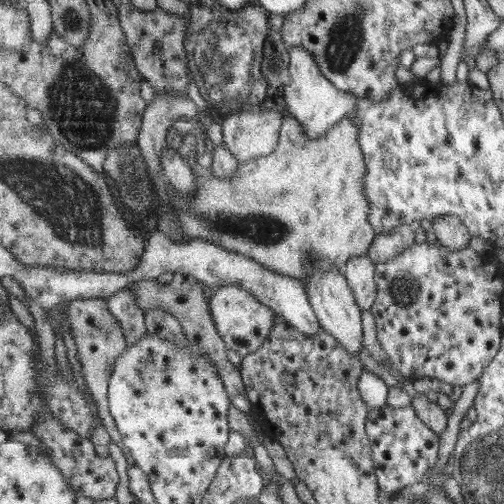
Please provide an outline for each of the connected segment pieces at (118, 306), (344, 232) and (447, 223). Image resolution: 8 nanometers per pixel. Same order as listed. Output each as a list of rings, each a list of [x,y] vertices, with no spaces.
[[[123,289],[112,297],[106,297],[104,302],[121,325],[126,343],[133,345],[142,340],[142,336],[147,333],[145,313],[136,304],[136,296],[128,289]]]
[[[290,114],[281,125],[277,148],[268,156],[240,163],[231,178],[195,176],[195,192],[191,196],[180,194],[168,185],[173,200],[173,219],[183,232],[183,242],[204,239],[223,246],[229,251],[258,262],[276,274],[298,278],[303,285],[314,270],[328,260],[344,275],[346,264],[354,257],[369,253],[376,239],[368,221],[370,204],[362,189],[367,164],[359,145],[359,128],[350,118],[344,117],[321,137],[310,138],[305,128]]]
[[[456,215],[436,217],[433,220],[433,231],[438,242],[451,251],[462,250],[470,242],[467,226]]]

